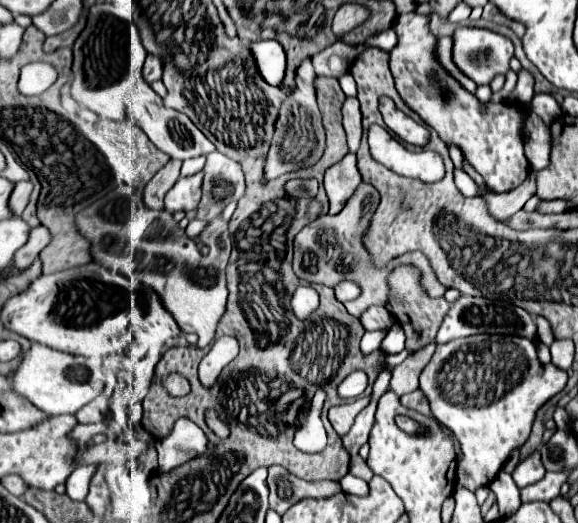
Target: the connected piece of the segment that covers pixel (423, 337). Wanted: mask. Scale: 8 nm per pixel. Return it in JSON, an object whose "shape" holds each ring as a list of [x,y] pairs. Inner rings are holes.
{"shape":[[[399,265],[393,271],[389,271],[387,285],[389,285],[389,301],[385,307],[387,307],[387,311],[393,311],[395,315],[405,313],[405,317],[409,319],[411,329],[413,329],[413,331],[407,331],[407,351],[417,353],[419,349],[423,349],[435,341],[439,325],[441,325],[445,313],[449,311],[449,303],[445,297],[437,297],[437,299],[427,297],[427,293],[421,287],[419,273],[415,275],[413,265]]]}

